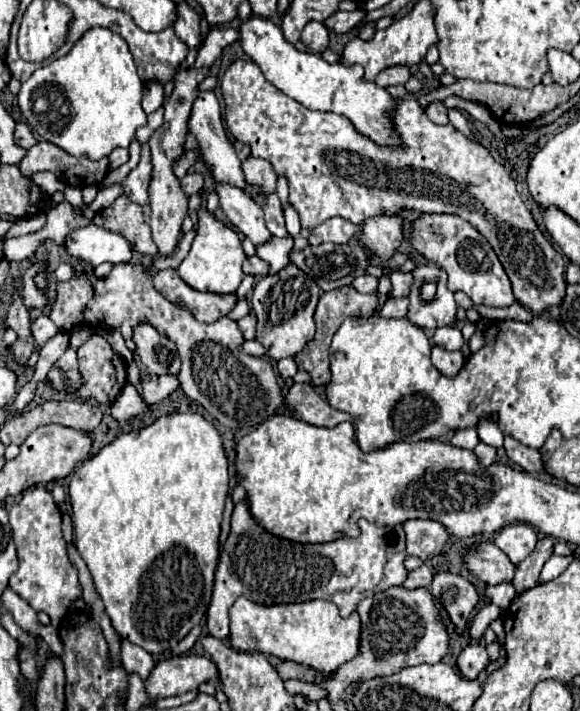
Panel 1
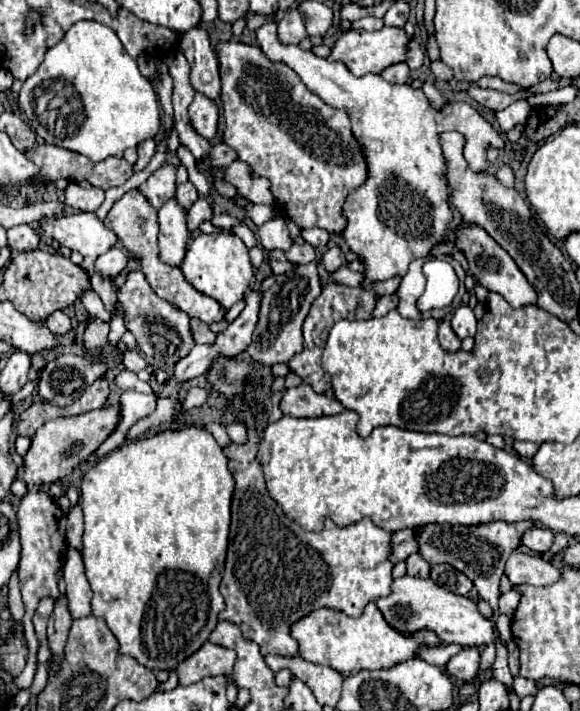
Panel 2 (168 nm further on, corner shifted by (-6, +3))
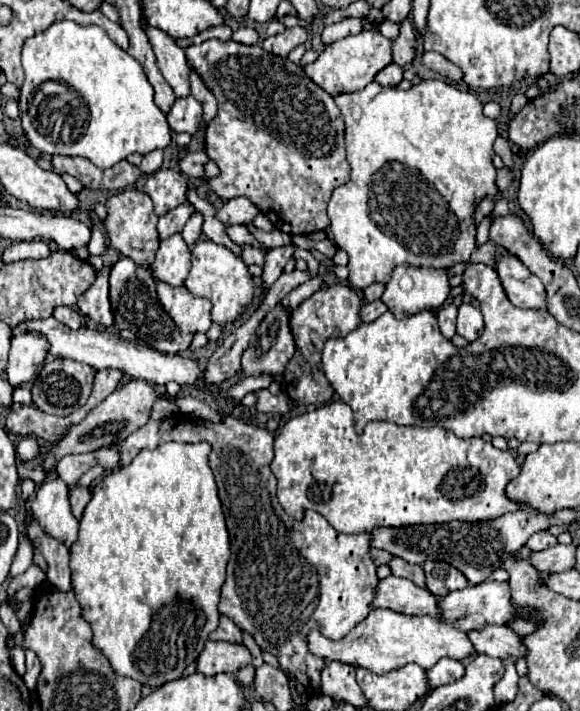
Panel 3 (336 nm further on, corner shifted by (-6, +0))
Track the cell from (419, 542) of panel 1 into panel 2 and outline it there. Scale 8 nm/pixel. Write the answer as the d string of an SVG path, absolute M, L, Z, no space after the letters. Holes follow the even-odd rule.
M412 528L392 532L392 562L406 560L406 558L408 558L410 554L414 554L416 550L418 550L418 546L416 546L414 530L412 530Z

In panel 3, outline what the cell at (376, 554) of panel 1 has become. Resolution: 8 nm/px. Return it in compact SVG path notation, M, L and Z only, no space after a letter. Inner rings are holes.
M230 415L222 423L188 417L148 421L144 427L140 427L136 433L120 443L120 465L128 465L142 449L154 449L156 445L164 443L164 433L168 433L168 439L174 437L174 441L204 439L212 445L210 467L218 483L218 495L224 507L232 547L232 557L228 561L228 579L220 591L220 615L230 617L242 631L250 633L262 651L274 653L280 665L290 671L310 695L318 693L320 671L324 669L326 661L308 651L306 635L310 629L318 629L324 637L340 639L370 613L380 581L376 575L376 565L370 557L370 533L338 533L324 517L320 517L320 513L306 513L304 521L294 521L290 515L286 515L276 499L276 477L270 471L274 435L268 429L248 425Z

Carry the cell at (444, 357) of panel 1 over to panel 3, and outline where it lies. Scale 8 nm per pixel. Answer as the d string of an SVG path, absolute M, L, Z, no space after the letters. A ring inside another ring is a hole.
M454 303L438 311L438 325L440 325L440 333L446 339L452 339L456 335L456 305Z

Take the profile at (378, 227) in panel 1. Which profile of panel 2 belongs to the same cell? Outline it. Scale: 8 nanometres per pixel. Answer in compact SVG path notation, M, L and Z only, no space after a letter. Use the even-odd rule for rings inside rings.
M264 24L262 28L256 30L258 34L258 46L262 52L274 60L274 62L284 62L288 64L300 78L302 82L318 94L326 104L332 108L342 108L348 110L350 124L352 124L352 134L362 146L364 160L368 162L368 178L364 186L352 190L348 194L342 214L346 218L346 228L342 232L348 248L358 254L358 258L364 262L364 278L370 282L376 280L388 280L392 276L404 276L408 270L408 264L414 258L426 258L434 246L438 246L448 232L448 224L452 222L452 210L450 210L450 186L446 178L446 162L442 156L442 146L440 146L440 134L442 132L460 132L466 140L464 144L464 158L474 172L484 172L488 170L490 162L486 158L488 148L502 148L504 140L500 134L492 128L492 124L470 104L466 102L448 102L442 110L434 110L428 98L424 96L422 90L414 90L412 86L404 84L390 84L382 80L378 74L364 74L362 78L356 78L342 62L330 62L326 58L318 58L312 52L302 50L300 46L286 46L280 44L278 34L276 34L276 24Z

